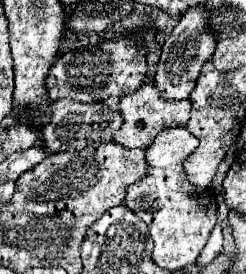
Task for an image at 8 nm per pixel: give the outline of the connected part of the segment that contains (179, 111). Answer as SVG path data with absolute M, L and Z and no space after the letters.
M146 81L136 93L126 95L120 99L120 115L122 115L122 127L114 135L114 143L120 143L124 147L138 147L148 149L154 141L154 137L168 129L168 127L186 127L190 119L190 101L164 101L152 81Z

